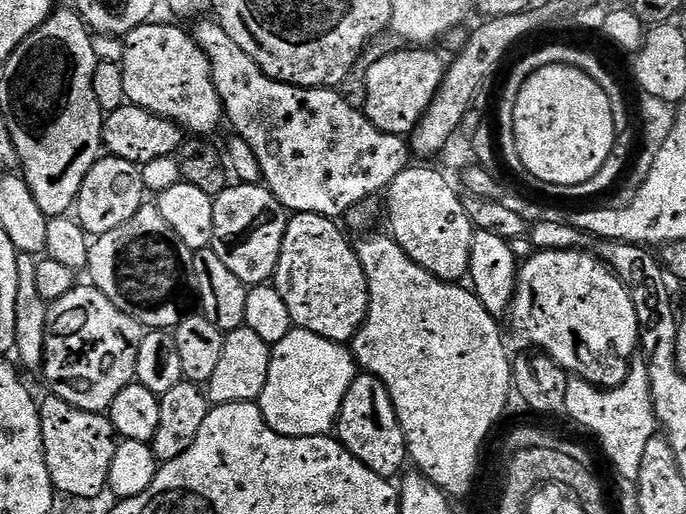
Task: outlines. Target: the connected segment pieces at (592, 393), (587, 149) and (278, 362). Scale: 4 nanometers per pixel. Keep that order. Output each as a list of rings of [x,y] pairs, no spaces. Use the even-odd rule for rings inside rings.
[[[633,363],[628,370],[626,382],[617,388],[596,388],[579,378],[569,379],[563,411],[577,420],[588,432],[600,439],[604,452],[622,479],[635,482],[642,470],[642,454],[646,454],[646,442],[657,435],[658,421],[652,414],[651,382],[647,363]]]
[[[559,64],[546,66],[526,78],[526,86],[514,102],[514,134],[522,166],[526,166],[533,181],[557,184],[567,190],[602,170],[612,153],[617,131],[606,90],[582,70]]]
[[[293,327],[290,334],[286,334],[286,338],[282,338],[282,342],[271,345],[272,357],[270,358],[270,374],[266,374],[266,386],[262,390],[259,398],[259,406],[262,414],[266,418],[266,422],[278,434],[283,436],[327,436],[335,429],[336,420],[340,416],[342,410],[342,402],[346,398],[346,390],[350,390],[350,386],[354,382],[354,378],[358,375],[358,365],[355,356],[345,345],[335,344],[326,338],[322,338],[318,334],[310,334],[310,330],[302,330],[301,328]]]

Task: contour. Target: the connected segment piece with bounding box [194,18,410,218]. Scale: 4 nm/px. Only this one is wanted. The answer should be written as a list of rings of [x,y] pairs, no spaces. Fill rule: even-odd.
[[[204,18],[197,24],[200,25],[194,31],[194,39],[210,62],[212,81],[220,95],[227,123],[232,123],[232,132],[249,144],[261,167],[263,183],[289,213],[344,218],[356,203],[371,196],[379,197],[394,178],[409,167],[409,141],[378,130],[378,126],[374,126],[361,109],[340,96],[337,89],[295,88],[292,84],[278,82],[266,75],[215,19]]]

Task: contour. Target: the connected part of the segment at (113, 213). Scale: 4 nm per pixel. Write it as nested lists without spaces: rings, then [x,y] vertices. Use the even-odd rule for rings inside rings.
[[[104,154],[96,161],[90,174],[86,174],[86,178],[82,178],[82,190],[78,190],[74,219],[84,227],[89,237],[95,238],[102,234],[110,234],[110,230],[118,230],[118,226],[122,226],[122,222],[130,222],[130,218],[134,218],[134,214],[138,214],[140,207],[146,203],[146,189],[140,170],[141,165],[131,164],[117,156]]]

